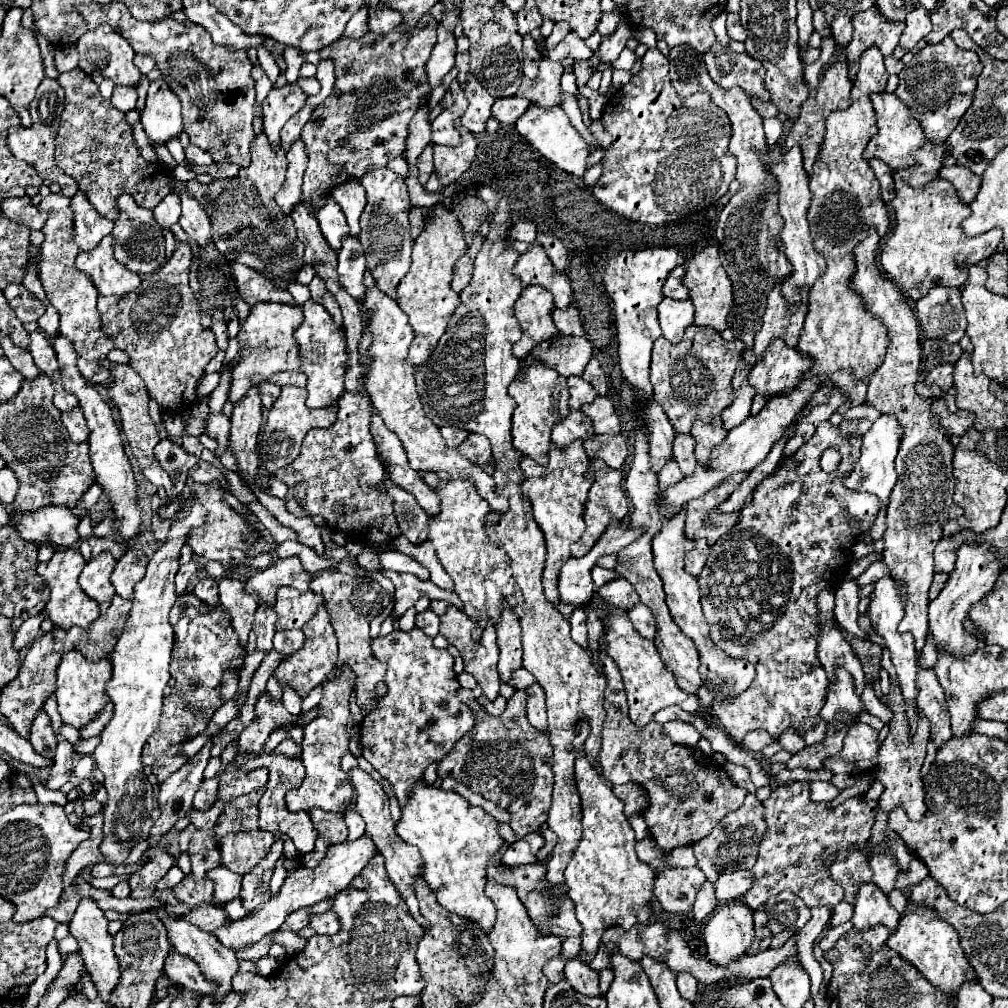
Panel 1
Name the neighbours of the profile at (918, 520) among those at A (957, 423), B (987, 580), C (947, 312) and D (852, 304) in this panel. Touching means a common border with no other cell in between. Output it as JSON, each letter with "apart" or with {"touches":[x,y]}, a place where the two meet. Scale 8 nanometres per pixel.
{"A":{"touches":[938,421]},"B":{"touches":[928,615]},"C":{"touches":[918,321]},"D":{"touches":[865,300]}}

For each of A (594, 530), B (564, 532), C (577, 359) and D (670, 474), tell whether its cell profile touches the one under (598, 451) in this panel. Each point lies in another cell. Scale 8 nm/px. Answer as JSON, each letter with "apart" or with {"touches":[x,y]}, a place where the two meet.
{"A":{"touches":[606,463]},"B":{"touches":[585,450]},"C":"apart","D":"apart"}

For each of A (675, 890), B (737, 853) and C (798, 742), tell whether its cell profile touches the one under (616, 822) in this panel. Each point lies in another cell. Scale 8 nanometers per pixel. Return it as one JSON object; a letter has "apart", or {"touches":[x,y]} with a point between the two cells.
{"A":{"touches":[654,883]},"B":"apart","C":"apart"}

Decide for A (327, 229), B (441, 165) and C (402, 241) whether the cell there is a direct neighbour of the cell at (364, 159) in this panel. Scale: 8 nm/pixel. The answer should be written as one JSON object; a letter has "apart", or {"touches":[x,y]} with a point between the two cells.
{"A":{"touches":[322,203]},"B":"apart","C":{"touches":[371,167]}}

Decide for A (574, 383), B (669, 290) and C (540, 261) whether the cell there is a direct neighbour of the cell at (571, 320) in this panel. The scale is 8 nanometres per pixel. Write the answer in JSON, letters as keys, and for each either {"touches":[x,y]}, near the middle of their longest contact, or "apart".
{"A":"apart","B":"apart","C":{"touches":[563,308]}}

